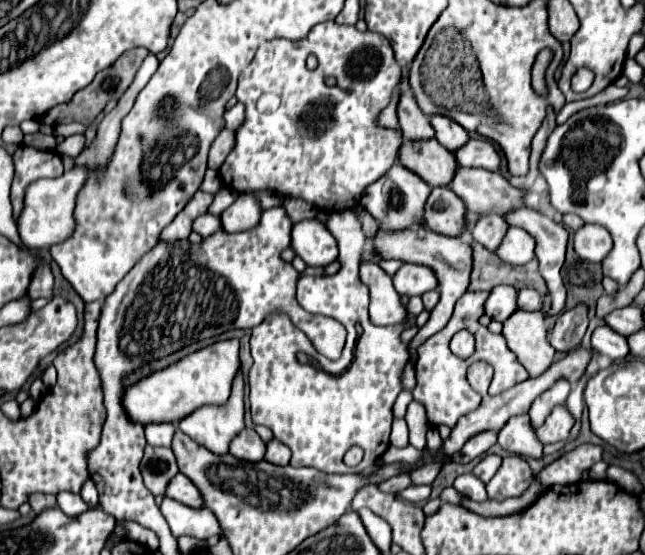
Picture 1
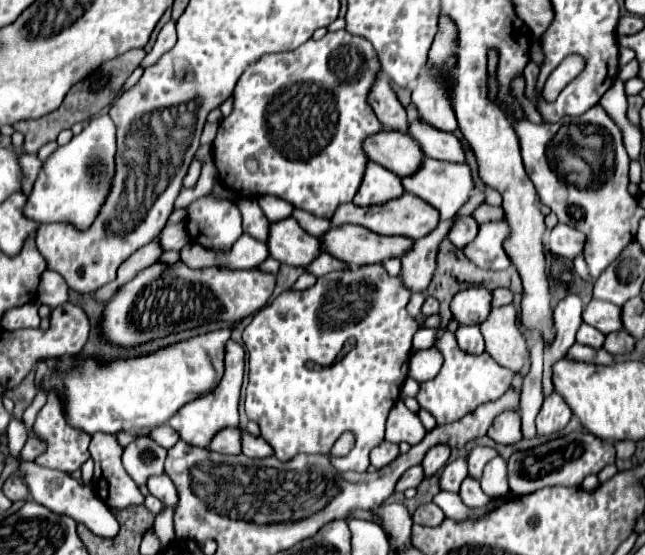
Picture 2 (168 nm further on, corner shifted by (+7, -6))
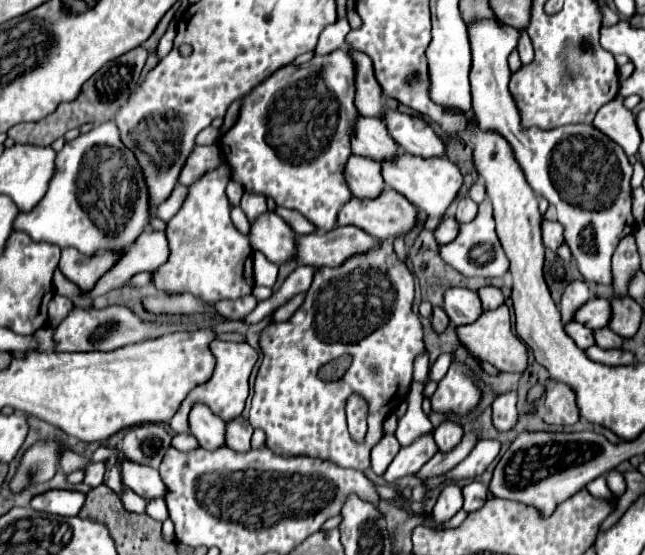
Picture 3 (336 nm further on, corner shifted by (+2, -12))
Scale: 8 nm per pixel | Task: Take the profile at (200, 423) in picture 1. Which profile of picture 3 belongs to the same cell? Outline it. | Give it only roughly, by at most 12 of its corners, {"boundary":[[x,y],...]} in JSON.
{"boundary":[[214,340],[214,376],[194,388],[170,420],[190,432],[188,412],[206,404],[224,422],[236,420],[258,360],[246,342]]}

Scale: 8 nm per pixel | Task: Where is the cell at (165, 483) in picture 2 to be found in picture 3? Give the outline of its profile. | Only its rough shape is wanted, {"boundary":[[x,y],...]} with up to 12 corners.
{"boundary":[[124,460],[122,482],[148,500],[166,498],[158,470]]}

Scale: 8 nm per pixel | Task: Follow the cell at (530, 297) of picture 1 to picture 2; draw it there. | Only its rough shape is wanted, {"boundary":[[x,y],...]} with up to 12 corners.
{"boundary":[[507,288],[491,292],[491,306],[511,304],[513,294]]}

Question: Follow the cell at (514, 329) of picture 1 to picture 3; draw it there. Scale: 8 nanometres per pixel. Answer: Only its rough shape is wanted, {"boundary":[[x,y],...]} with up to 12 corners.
{"boundary":[[508,306],[458,328],[458,340],[500,372],[522,374],[528,350]]}

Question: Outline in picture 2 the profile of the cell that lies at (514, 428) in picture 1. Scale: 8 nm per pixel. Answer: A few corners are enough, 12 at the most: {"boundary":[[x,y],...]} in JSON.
{"boundary":[[505,410],[487,432],[499,444],[521,440],[517,410]]}

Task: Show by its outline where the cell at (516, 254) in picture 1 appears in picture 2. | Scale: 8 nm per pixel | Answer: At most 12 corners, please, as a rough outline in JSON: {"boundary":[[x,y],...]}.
{"boundary":[[505,222],[479,224],[461,250],[481,270],[511,266]]}

